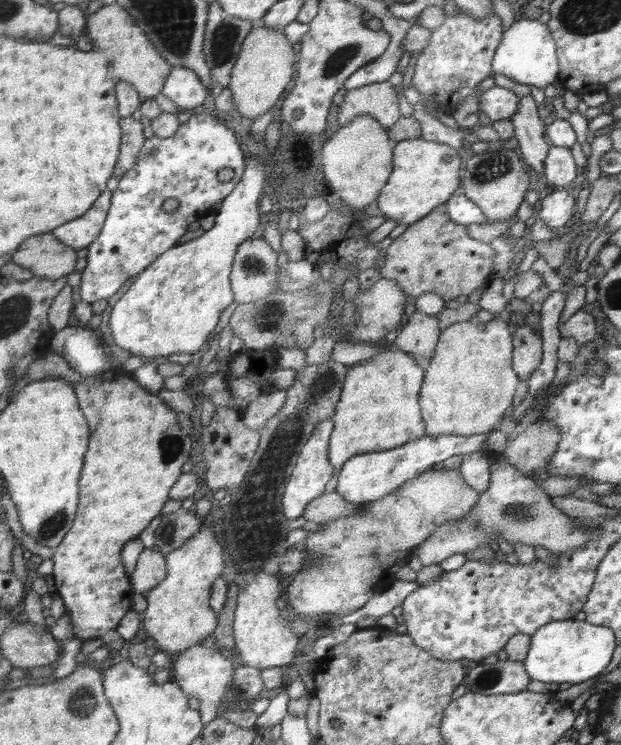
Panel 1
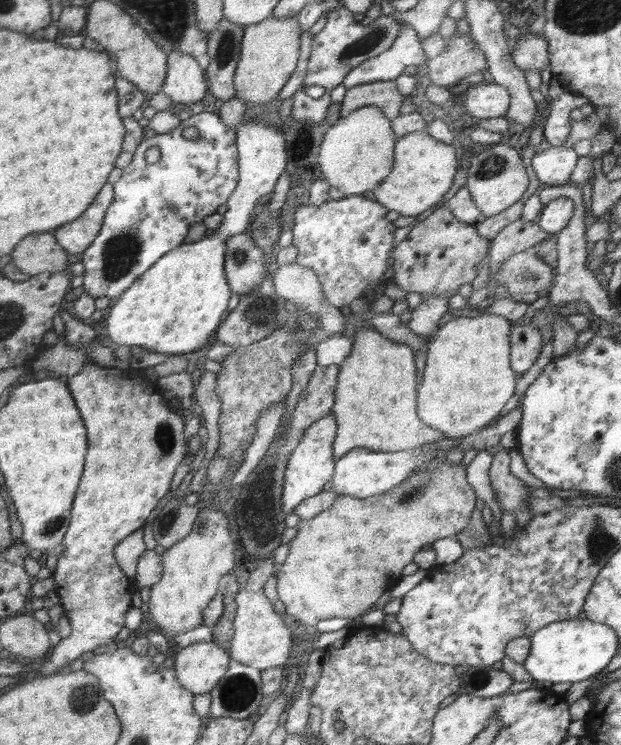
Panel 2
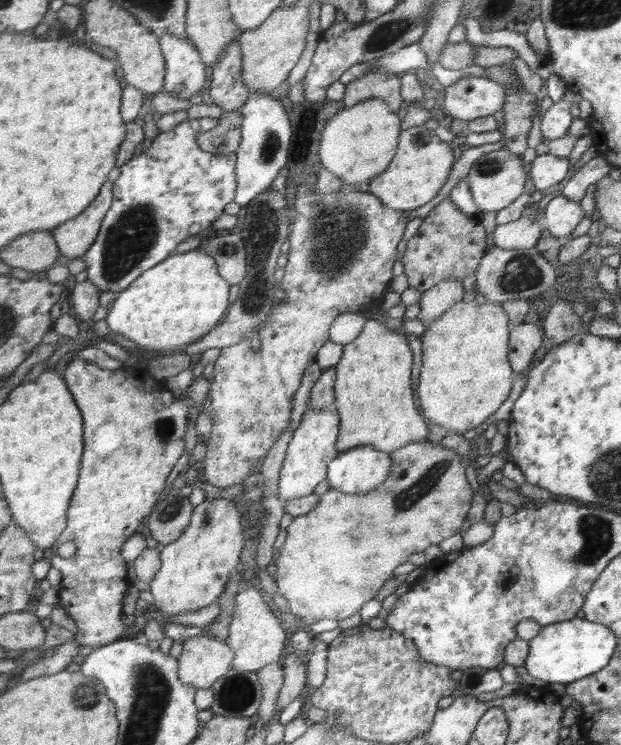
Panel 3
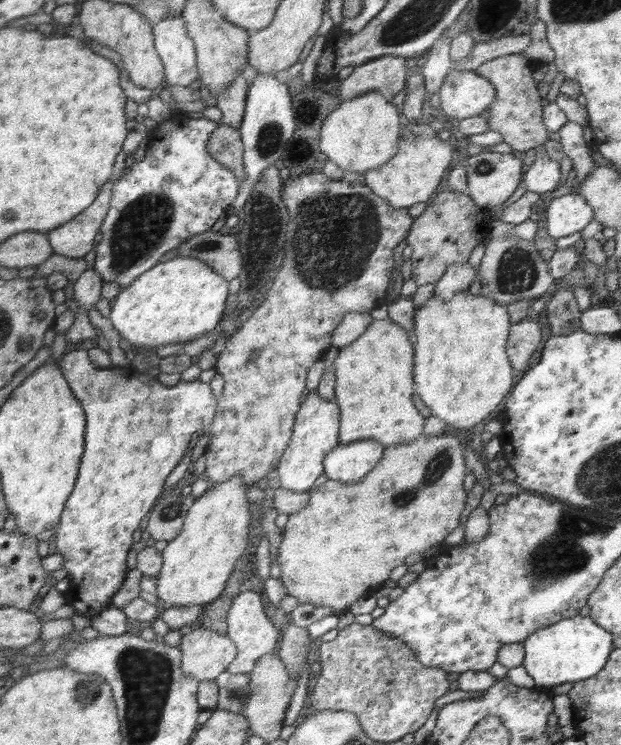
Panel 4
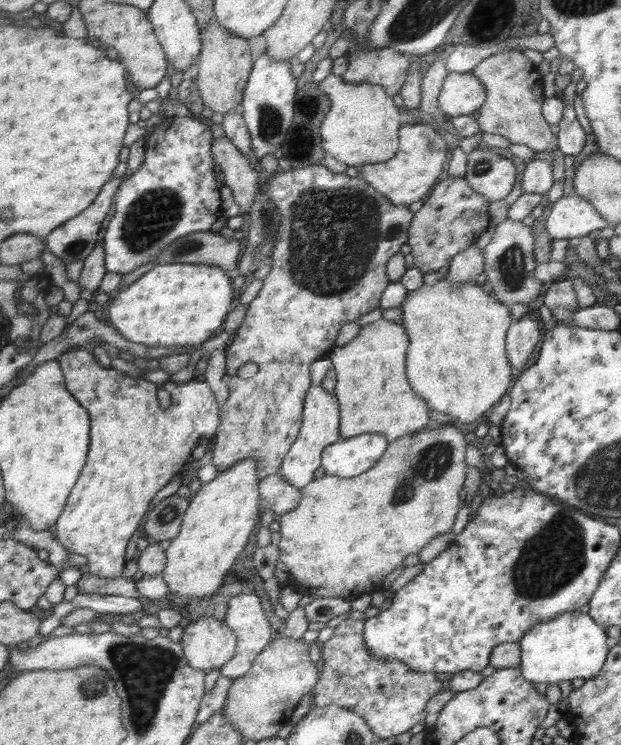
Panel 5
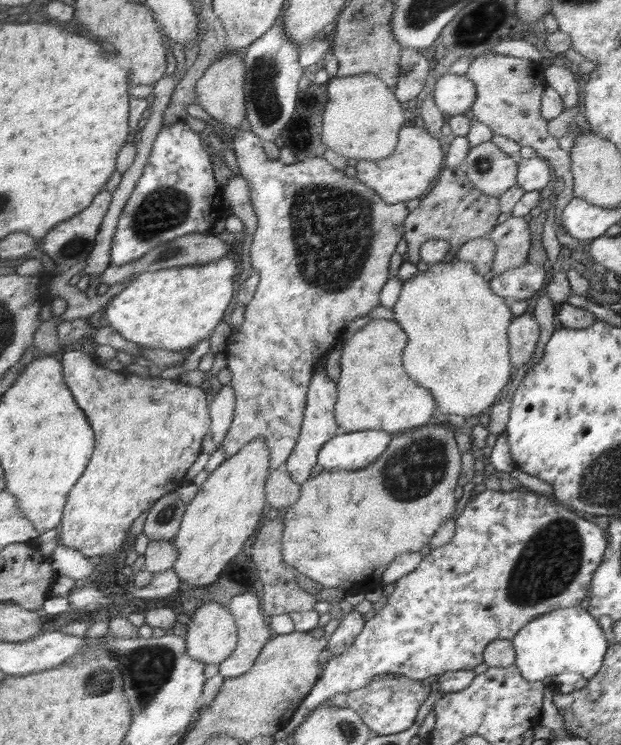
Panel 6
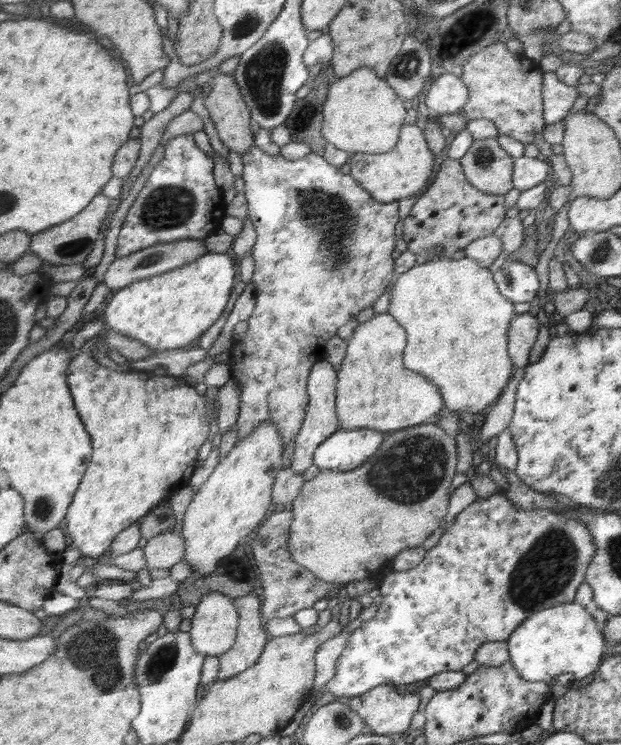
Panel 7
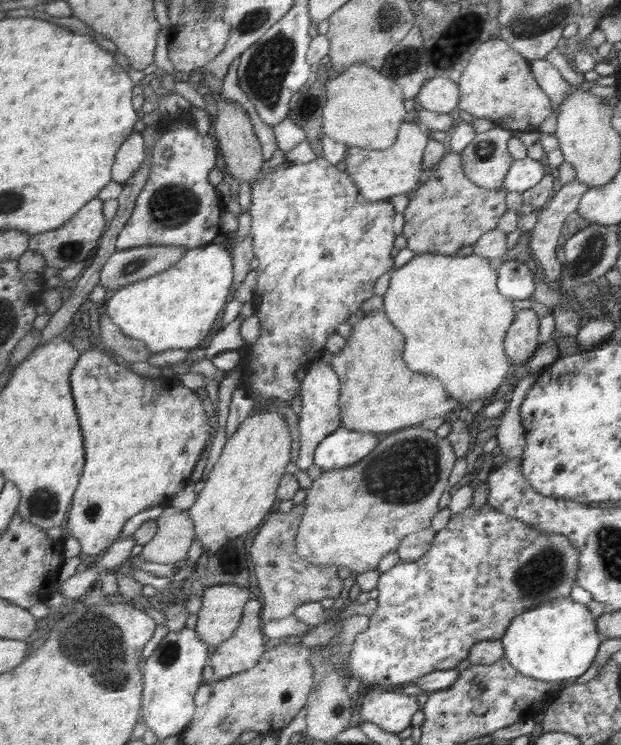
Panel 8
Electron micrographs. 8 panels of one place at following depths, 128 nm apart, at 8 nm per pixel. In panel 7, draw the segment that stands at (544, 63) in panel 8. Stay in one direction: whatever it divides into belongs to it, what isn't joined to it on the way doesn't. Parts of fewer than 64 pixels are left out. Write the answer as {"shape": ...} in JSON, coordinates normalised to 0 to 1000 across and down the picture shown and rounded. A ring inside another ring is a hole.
{"shape":[[[892,95],[878,97],[873,123],[878,141],[876,160],[881,168],[907,161],[932,129],[931,117],[910,114]]]}

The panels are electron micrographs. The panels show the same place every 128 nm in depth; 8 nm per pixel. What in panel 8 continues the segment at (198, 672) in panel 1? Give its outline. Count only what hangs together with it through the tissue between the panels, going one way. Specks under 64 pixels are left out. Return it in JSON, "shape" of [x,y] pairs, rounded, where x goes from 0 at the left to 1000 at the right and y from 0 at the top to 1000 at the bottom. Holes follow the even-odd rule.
{"shape":[[[367,781],[333,789],[325,800],[329,811],[319,824],[316,846],[337,866],[354,867],[386,840],[395,811],[409,803],[409,797],[399,789],[386,789]]]}

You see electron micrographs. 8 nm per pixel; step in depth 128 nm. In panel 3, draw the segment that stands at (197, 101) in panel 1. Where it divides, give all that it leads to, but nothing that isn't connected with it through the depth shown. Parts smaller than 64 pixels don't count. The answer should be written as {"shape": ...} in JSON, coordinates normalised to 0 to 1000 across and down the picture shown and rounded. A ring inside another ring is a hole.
{"shape":[[[274,44],[266,47],[259,51],[259,59],[272,95],[264,121],[304,134],[329,121],[338,105],[329,77],[309,56]]]}

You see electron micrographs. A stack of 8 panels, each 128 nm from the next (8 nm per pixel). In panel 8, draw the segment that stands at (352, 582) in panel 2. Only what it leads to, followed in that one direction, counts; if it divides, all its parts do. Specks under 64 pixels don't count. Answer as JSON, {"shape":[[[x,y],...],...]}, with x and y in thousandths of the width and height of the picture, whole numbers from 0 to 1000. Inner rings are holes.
{"shape":[[[675,572],[634,579],[615,591],[596,611],[570,626],[519,632],[493,658],[491,691],[478,714],[480,746],[507,758],[560,762],[567,777],[576,770],[605,764],[625,741],[638,738],[652,719],[684,713],[705,687],[705,671],[721,655],[721,636],[734,620],[725,592],[702,584],[697,576]]]}

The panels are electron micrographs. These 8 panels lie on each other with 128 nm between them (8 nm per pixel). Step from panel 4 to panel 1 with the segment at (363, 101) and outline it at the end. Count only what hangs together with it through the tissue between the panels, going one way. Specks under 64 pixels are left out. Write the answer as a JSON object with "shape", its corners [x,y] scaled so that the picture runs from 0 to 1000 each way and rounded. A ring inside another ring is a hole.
{"shape":[[[583,154],[557,169],[535,180],[519,197],[520,235],[531,250],[533,258],[541,259],[551,274],[562,277],[567,283],[586,283],[596,271],[602,271],[612,263],[612,258],[626,246],[626,236],[631,234],[631,199],[638,191],[628,188],[625,172],[614,168],[601,156]]]}

